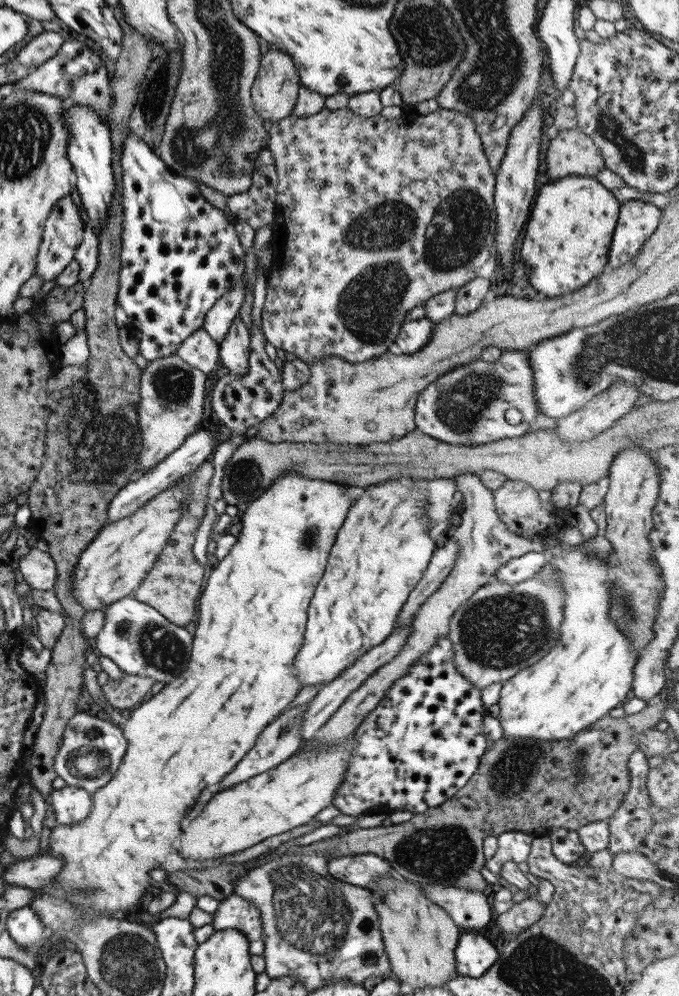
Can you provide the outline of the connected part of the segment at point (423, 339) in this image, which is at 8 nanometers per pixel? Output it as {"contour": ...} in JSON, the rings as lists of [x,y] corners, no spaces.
{"contour":[[[427,318],[404,322],[394,340],[394,350],[401,354],[413,354],[427,344],[431,338],[434,323]]]}

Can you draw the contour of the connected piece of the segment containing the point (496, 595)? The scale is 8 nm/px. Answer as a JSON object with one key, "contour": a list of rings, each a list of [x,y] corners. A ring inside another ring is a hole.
{"contour":[[[538,573],[513,586],[499,581],[481,586],[449,619],[446,636],[452,642],[451,658],[456,671],[481,690],[488,684],[511,678],[520,668],[535,664],[559,639],[563,600],[561,580],[549,583]]]}

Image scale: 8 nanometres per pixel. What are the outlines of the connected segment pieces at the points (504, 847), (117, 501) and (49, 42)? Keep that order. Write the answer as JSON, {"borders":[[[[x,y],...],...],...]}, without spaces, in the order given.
{"borders":[[[[501,832],[496,836],[495,854],[484,861],[484,867],[493,873],[499,873],[502,862],[511,860],[514,863],[524,863],[530,851],[532,837],[524,832]]],[[[204,426],[198,427],[194,433],[187,435],[187,438],[184,438],[183,444],[180,444],[179,448],[171,451],[161,462],[148,468],[143,474],[134,477],[128,483],[125,483],[123,488],[118,490],[118,493],[107,504],[107,521],[103,522],[103,526],[121,520],[122,517],[131,516],[134,510],[137,510],[147,500],[152,499],[160,490],[163,490],[174,480],[195,470],[206,460],[211,452],[214,452],[213,442],[215,440],[217,440],[217,430],[209,430]]],[[[43,31],[17,52],[15,61],[25,67],[37,68],[57,54],[63,41],[59,33]]]]}

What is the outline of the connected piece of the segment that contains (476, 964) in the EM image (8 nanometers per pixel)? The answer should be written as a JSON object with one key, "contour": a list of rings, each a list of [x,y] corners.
{"contour":[[[466,931],[458,936],[454,957],[457,975],[479,978],[496,961],[498,954],[489,939]]]}

